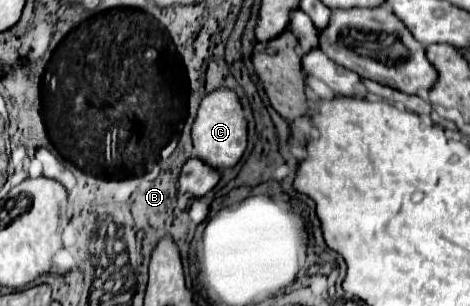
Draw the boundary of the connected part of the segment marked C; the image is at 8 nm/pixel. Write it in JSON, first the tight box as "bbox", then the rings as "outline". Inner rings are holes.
{"bbox":[192,88,248,170],"outline":[[[218,88],[202,100],[192,128],[192,138],[194,138],[194,156],[202,158],[204,162],[208,162],[218,170],[230,168],[242,158],[248,146],[248,120],[244,116],[244,108],[236,92],[232,92],[230,88]]]}

